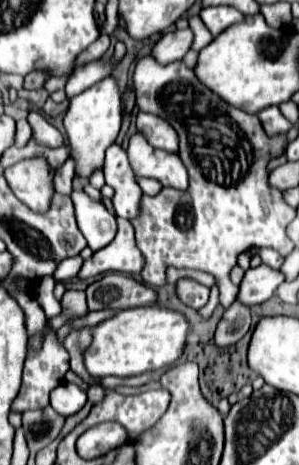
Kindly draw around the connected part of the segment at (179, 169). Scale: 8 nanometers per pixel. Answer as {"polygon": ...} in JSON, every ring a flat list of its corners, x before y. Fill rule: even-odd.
{"polygon":[[134,133,128,145,128,159,136,177,154,177,164,187,186,189,188,173,180,157,152,147,142,133]]}

